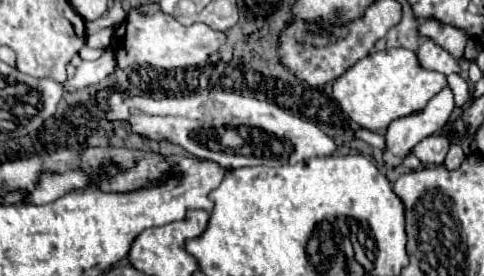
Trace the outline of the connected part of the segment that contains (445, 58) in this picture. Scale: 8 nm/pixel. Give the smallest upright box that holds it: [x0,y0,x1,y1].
[416,37,460,75]

